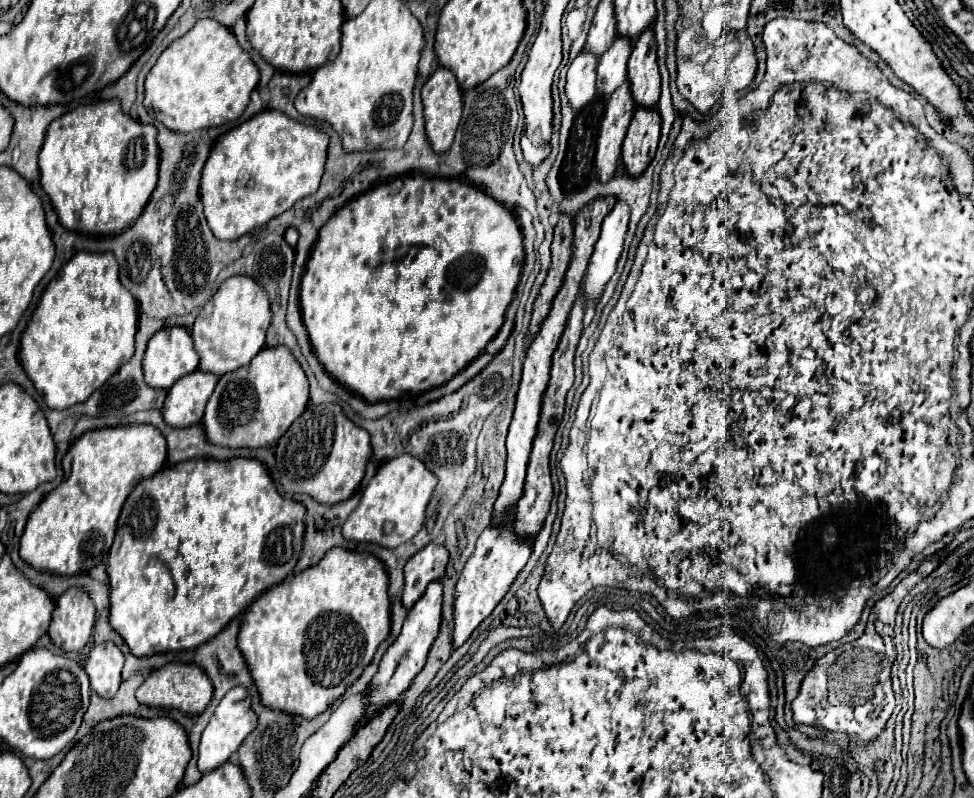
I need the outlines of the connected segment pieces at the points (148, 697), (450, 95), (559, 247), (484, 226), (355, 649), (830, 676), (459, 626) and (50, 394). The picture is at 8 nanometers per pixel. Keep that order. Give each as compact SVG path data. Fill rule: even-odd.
M166 664L160 670L152 672L148 680L136 690L136 698L140 704L156 706L156 708L176 708L184 714L198 716L202 710L206 710L210 698L212 698L212 684L206 678L206 674L192 664Z
M438 68L422 88L426 134L434 152L450 148L462 118L462 90L448 68Z
M560 216L560 222L554 230L554 242L552 242L552 266L538 292L538 298L534 300L534 312L532 312L530 328L526 334L526 348L530 346L534 336L540 332L540 326L552 308L552 300L562 286L564 274L568 270L570 256L572 256L572 230L574 230L572 216Z
M422 174L406 176L406 178L397 177L356 196L320 228L320 238L310 254L310 260L302 276L300 310L302 310L302 322L308 330L314 354L318 356L320 364L326 368L330 376L334 376L342 386L346 386L348 390L352 390L356 396L360 396L366 402L392 400L404 394L422 394L430 388L446 384L460 370L464 370L466 364L478 358L484 352L486 344L500 330L506 308L512 302L512 296L514 296L514 290L516 290L516 284L520 280L520 272L524 266L522 240L524 236L516 218L492 196L488 196L482 188L476 188L464 180L456 180L456 178L446 180L446 178L432 178ZM464 256L472 256L474 258L472 262L478 262L478 264L454 264L454 262L460 262Z
M334 548L318 564L272 586L260 594L248 612L238 634L238 648L258 688L260 702L268 708L316 718L328 710L348 686L370 664L374 650L390 632L390 598L384 564L370 552Z
M936 556L924 560L916 572L908 574L890 594L886 594L886 600L880 602L882 608L876 606L872 610L864 636L854 640L854 648L848 648L848 644L844 644L842 648L836 648L822 656L812 666L812 670L802 680L796 700L792 702L796 724L822 726L828 732L848 732L848 736L860 744L868 744L882 732L886 720L894 710L894 692L890 680L890 666L896 658L892 642L894 612L898 610L904 594L910 592L910 588L918 580L922 580L922 576L928 576L934 568Z
M514 510L508 514L508 522L502 528L488 526L478 542L474 554L468 558L454 592L454 630L452 630L452 648L462 646L470 634L478 628L478 624L492 614L492 610L498 606L498 602L506 596L512 582L520 574L520 570L526 566L530 558L530 548L526 544L518 544L514 540Z
M78 252L74 254L58 276L46 286L38 308L34 310L26 330L20 338L20 364L34 382L38 394L48 408L66 410L90 398L130 356L134 354L134 334L138 326L138 304L118 280L118 262L110 252Z

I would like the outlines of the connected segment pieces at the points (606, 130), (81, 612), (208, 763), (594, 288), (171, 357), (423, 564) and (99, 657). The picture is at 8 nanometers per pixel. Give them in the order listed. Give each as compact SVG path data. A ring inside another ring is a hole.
M620 88L606 102L604 118L600 124L600 134L596 140L596 170L600 182L608 182L618 170L618 160L622 152L622 140L634 116L634 100L630 100L630 88Z
M70 588L56 600L56 608L50 624L52 642L64 652L80 652L94 626L96 608L82 588Z
M232 688L230 692L226 692L226 696L220 700L214 716L210 718L208 726L202 732L198 770L210 772L210 770L222 766L222 762L228 762L228 758L240 748L242 740L254 730L256 722L258 722L258 718L254 716L254 712L250 708L250 696L248 696L246 688Z
M616 202L612 212L602 222L602 234L594 246L594 254L586 268L582 286L582 296L586 298L586 304L600 300L606 284L616 272L616 262L620 258L624 236L628 232L628 220L630 208L622 202Z
M180 326L158 330L146 348L144 380L150 388L168 390L180 376L198 368L198 354L194 352L190 332Z
M428 544L426 548L418 550L416 556L412 556L406 562L404 568L404 592L402 592L402 606L410 610L420 596L424 594L426 586L434 580L440 580L446 572L448 564L448 552L444 546Z
M114 642L96 644L84 664L84 670L90 676L92 692L102 698L112 698L122 682L122 666L124 654Z

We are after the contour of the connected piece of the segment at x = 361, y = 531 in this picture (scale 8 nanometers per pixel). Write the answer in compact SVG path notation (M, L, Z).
M402 454L394 460L384 462L362 492L358 508L342 526L342 534L346 536L346 540L374 542L384 548L396 548L398 544L404 544L406 540L416 536L416 532L420 532L426 518L426 506L436 488L436 482L438 480L434 480L434 474L426 472L426 468L422 468L422 462L414 460L414 456L410 454Z

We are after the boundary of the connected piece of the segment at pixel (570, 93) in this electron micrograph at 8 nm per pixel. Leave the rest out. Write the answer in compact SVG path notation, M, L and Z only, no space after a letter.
M580 52L568 68L566 96L574 112L580 112L596 96L596 64L598 60L594 60L594 56Z

